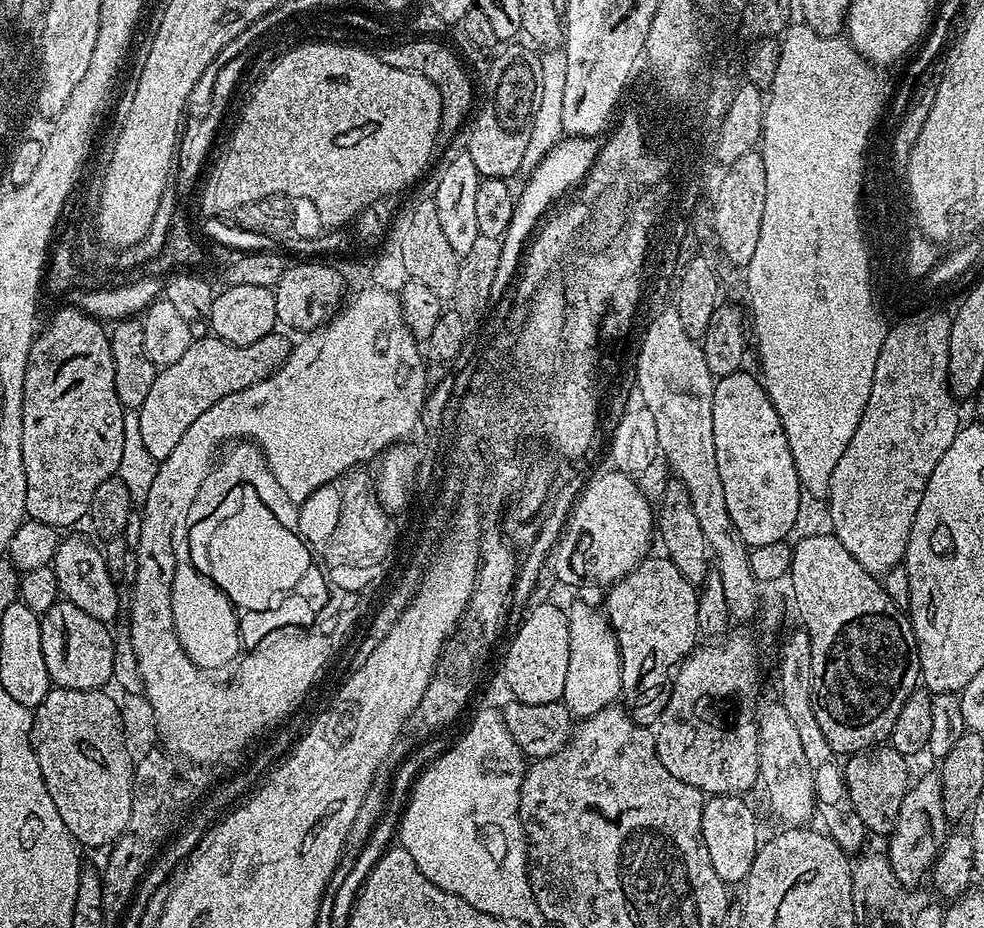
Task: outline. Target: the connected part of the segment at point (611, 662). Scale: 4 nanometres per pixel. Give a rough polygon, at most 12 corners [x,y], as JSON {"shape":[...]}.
{"shape":[[599,607],[567,609],[562,702],[576,718],[620,696],[620,648]]}

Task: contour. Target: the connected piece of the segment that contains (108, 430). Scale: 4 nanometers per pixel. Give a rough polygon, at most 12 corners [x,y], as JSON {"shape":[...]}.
{"shape":[[58,309],[24,379],[27,519],[64,528],[117,475],[105,325]]}

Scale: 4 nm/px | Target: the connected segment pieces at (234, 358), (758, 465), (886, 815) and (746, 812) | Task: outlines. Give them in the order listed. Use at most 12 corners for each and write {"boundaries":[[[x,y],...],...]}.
{"boundaries":[[[282,332],[209,334],[156,373],[138,409],[158,462],[214,402],[274,375]],[[715,381],[712,441],[745,545],[788,540],[800,479],[768,391]],[[891,746],[849,755],[844,781],[869,833],[891,833],[910,787]],[[743,795],[708,796],[702,842],[718,878],[743,885],[762,835]]]}

